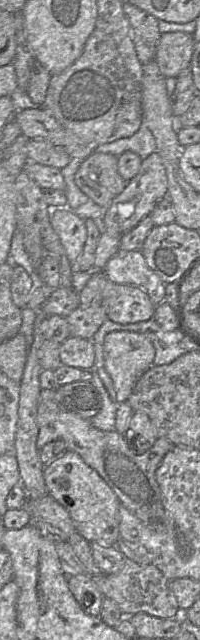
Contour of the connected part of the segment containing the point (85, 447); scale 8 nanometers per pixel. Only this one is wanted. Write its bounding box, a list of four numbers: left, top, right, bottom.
[37,389,175,522]

